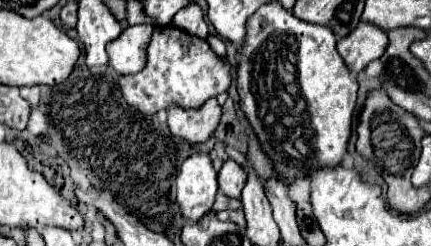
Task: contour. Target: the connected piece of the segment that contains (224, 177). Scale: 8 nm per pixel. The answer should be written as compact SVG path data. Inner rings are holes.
M227 160L219 170L219 190L229 198L241 198L241 190L245 186L245 170L235 162Z

